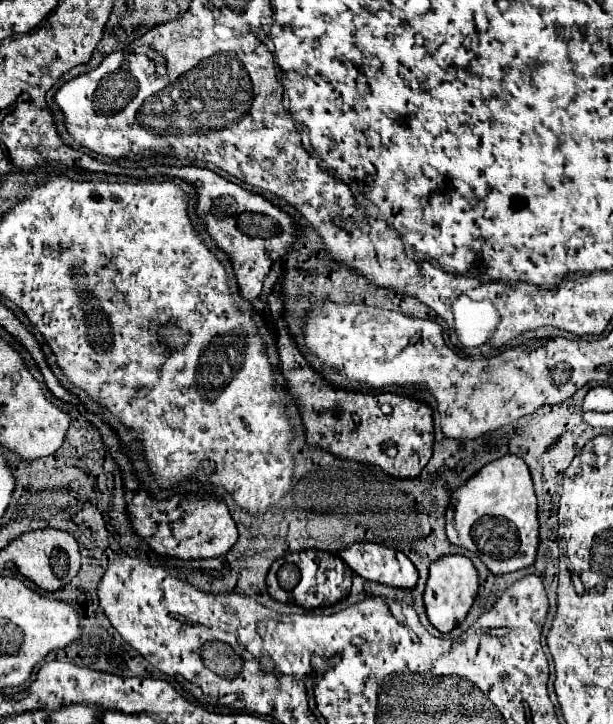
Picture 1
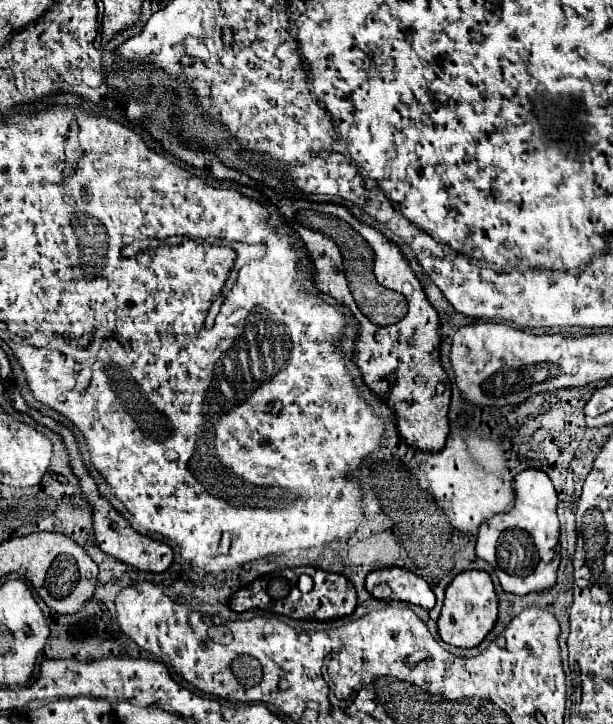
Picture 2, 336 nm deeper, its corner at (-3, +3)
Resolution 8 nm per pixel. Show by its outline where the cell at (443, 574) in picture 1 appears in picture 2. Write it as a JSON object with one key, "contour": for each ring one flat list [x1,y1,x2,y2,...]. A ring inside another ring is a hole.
{"contour":[[482,570,460,572,446,588,444,606,438,620,440,638,446,644,452,644,458,648,476,648,492,632,496,620,498,620,498,596,494,592,490,574]]}

